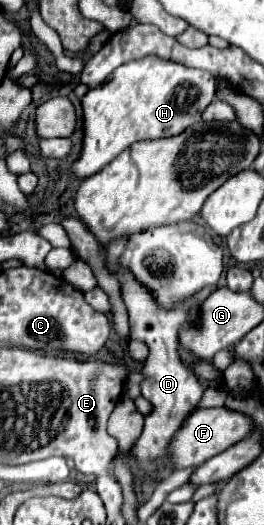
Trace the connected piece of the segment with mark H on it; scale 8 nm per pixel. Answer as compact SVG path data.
M147 56L119 66L101 86L81 98L83 108L83 150L69 166L75 178L87 178L107 166L125 148L141 140L177 136L201 120L203 110L215 100L215 78L205 70Z

